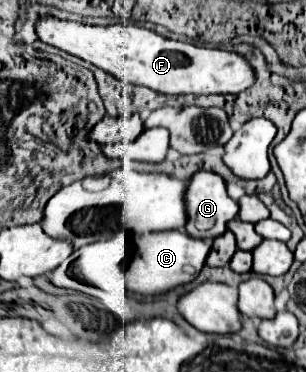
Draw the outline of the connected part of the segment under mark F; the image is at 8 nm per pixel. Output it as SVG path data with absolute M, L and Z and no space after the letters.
M41 18L37 34L45 44L77 56L123 82L145 86L159 94L239 94L255 82L253 68L235 52L169 40L135 24L83 26L79 22Z

